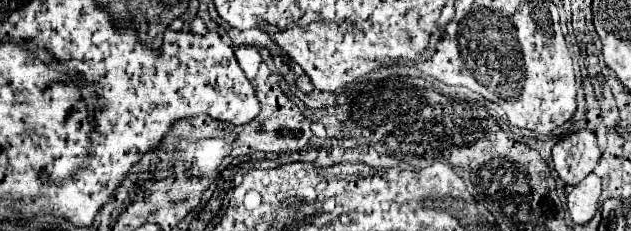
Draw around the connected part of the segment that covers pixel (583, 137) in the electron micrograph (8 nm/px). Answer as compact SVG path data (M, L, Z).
M583 128L559 138L551 154L559 178L565 184L577 184L589 172L593 172L595 164L599 162L601 148L597 144L597 136L589 128Z

